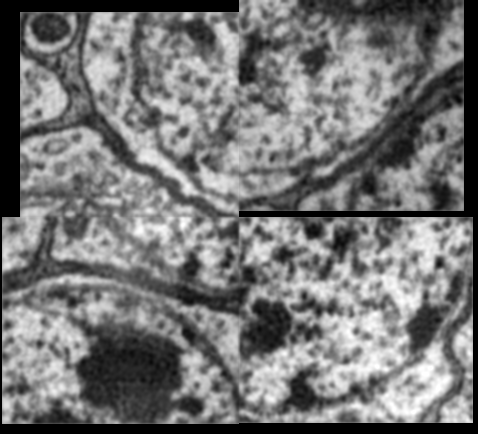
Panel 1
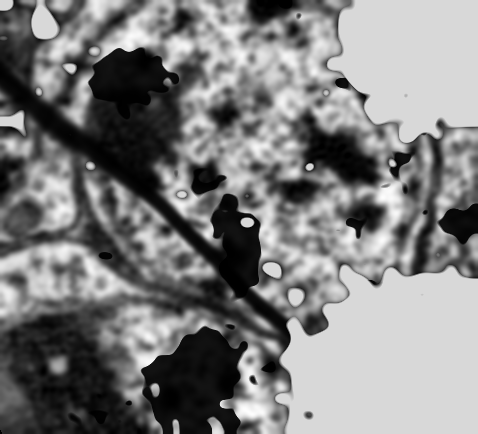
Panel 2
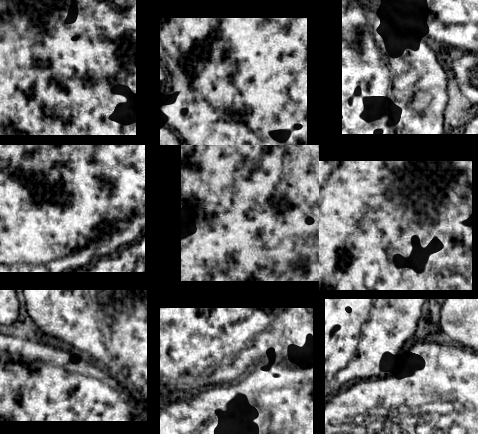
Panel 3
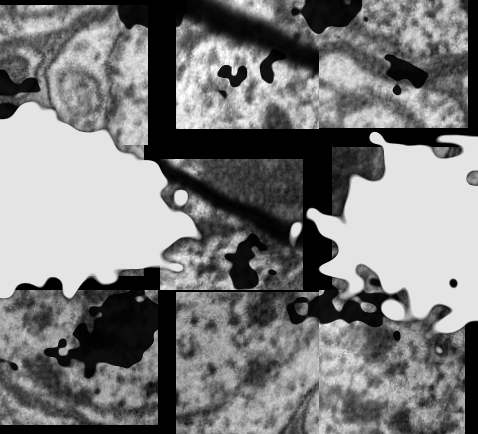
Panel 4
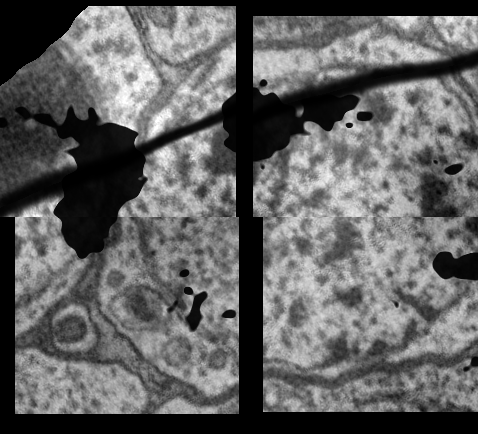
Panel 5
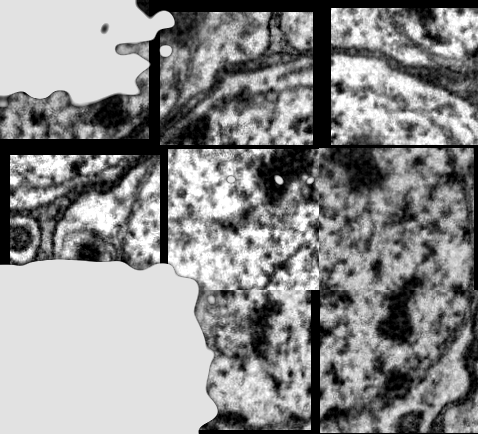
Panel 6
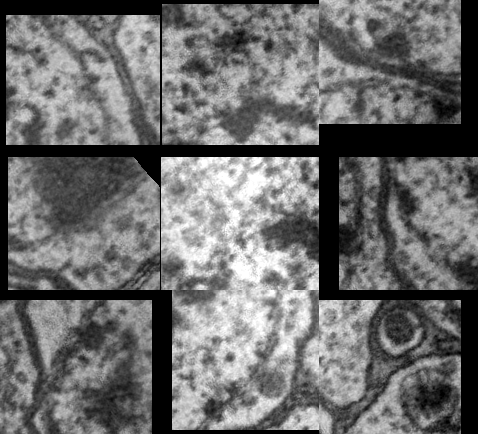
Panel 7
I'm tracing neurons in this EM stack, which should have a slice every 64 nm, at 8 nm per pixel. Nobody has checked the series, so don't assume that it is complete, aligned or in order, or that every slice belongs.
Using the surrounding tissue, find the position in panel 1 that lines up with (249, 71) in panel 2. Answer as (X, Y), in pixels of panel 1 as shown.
(370, 281)

